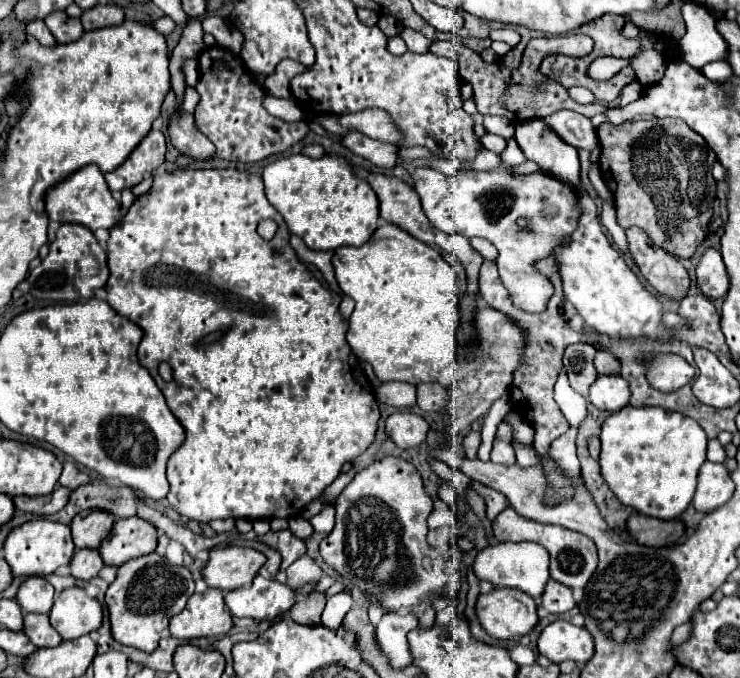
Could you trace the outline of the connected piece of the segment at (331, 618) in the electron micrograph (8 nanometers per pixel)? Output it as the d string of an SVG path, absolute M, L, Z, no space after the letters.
M348 593L328 595L326 597L326 609L322 613L322 623L328 627L338 627L350 607L352 607L352 597Z

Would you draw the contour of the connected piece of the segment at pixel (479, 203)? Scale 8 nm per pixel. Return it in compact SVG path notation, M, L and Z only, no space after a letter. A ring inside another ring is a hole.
M514 139L508 141L508 147L500 157L504 165L496 171L458 171L454 177L420 167L412 173L414 189L420 195L422 209L434 227L446 233L488 239L498 249L498 273L504 287L510 291L512 303L522 311L540 313L546 309L554 287L532 265L534 261L548 257L562 237L576 229L576 221L580 217L576 191L540 171L526 177L512 175L508 169L524 163L524 153ZM518 217L528 221L526 231L516 225Z

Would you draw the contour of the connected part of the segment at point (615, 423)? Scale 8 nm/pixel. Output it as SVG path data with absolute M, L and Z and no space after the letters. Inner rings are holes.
M626 405L604 421L600 441L600 473L608 483L610 491L620 499L620 503L656 519L678 519L692 503L696 491L696 477L706 461L706 433L700 429L700 425L696 425L696 421L660 407Z

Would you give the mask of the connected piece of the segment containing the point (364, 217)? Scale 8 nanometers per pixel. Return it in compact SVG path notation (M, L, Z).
M292 155L286 159L278 159L264 167L262 181L268 201L280 211L290 233L298 235L312 251L336 251L344 245L360 247L372 237L378 227L378 197L374 189L366 181L360 181L352 173L350 163L342 157L326 155L322 159L310 159L306 155Z

